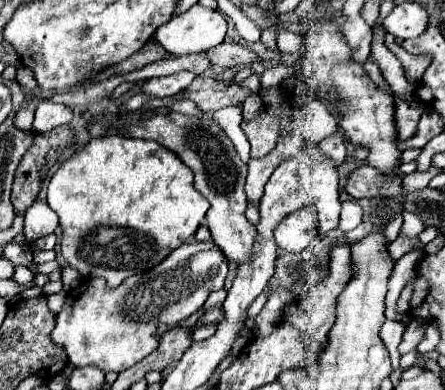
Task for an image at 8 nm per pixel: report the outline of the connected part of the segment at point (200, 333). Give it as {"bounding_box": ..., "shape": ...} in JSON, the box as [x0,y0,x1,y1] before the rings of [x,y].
{"bounding_box":[194,324,216,342],"shape":[[[202,324],[202,326],[198,326],[196,330],[194,330],[194,342],[202,342],[202,340],[206,340],[206,338],[210,338],[212,334],[216,332],[216,324]]]}

